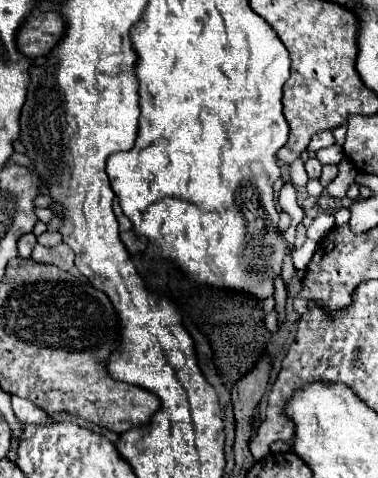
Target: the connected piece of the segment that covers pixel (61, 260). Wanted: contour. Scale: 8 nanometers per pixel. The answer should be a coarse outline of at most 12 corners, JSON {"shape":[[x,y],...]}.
{"shape":[[36,243],[32,259],[70,271],[74,251],[64,243],[44,247]]}

